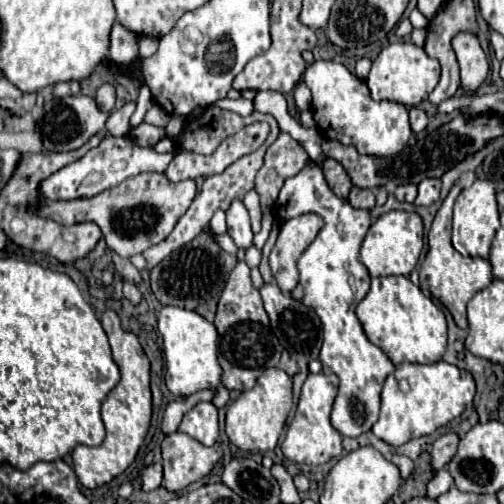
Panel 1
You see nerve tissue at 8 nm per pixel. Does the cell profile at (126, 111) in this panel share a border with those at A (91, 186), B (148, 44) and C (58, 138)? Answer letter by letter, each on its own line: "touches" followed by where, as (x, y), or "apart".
A: touches (117, 136)
B: apart
C: touches (107, 120)

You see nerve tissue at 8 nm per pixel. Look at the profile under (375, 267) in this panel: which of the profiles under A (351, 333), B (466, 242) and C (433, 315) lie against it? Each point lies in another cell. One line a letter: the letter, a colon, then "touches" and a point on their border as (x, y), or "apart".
A: touches (359, 253)
B: apart
C: touches (391, 274)

